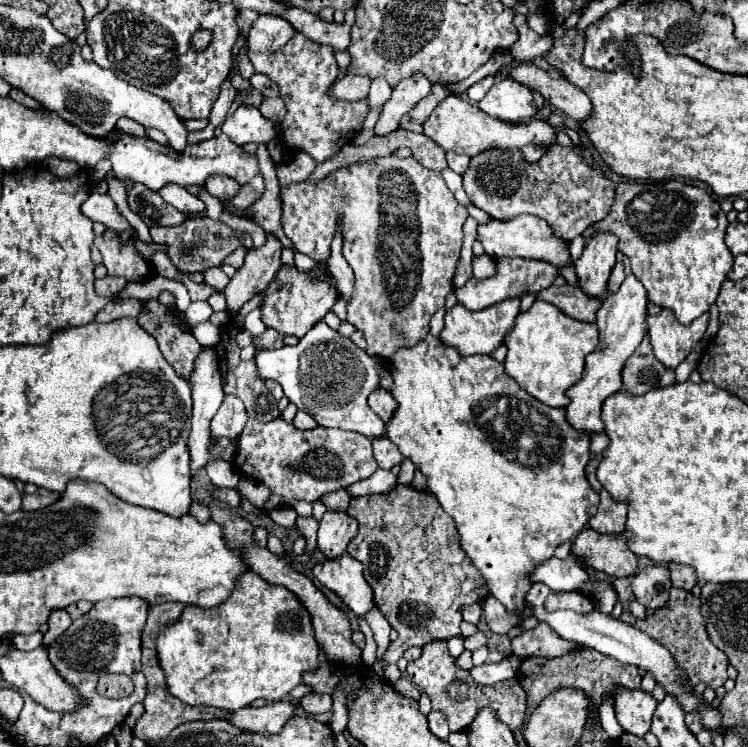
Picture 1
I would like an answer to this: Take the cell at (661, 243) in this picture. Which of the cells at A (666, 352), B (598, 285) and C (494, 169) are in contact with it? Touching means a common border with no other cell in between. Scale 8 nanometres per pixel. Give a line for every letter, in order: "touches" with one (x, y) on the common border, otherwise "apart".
A: touches (678, 319)
B: touches (613, 234)
C: touches (610, 206)

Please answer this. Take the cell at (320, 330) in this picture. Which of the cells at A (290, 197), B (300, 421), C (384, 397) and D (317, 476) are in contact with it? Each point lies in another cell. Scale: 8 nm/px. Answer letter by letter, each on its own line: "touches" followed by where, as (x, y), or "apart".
A: touches (375, 355)
B: touches (310, 415)
C: touches (372, 393)
D: touches (347, 430)

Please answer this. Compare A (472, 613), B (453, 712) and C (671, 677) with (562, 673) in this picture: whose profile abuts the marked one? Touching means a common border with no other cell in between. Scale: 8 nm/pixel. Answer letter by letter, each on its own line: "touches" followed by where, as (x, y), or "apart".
A: apart
B: touches (525, 694)
C: touches (610, 655)

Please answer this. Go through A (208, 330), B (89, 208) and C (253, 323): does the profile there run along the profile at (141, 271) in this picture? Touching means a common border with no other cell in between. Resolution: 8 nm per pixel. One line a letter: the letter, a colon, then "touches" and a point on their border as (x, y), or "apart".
A: apart
B: touches (114, 229)
C: apart

